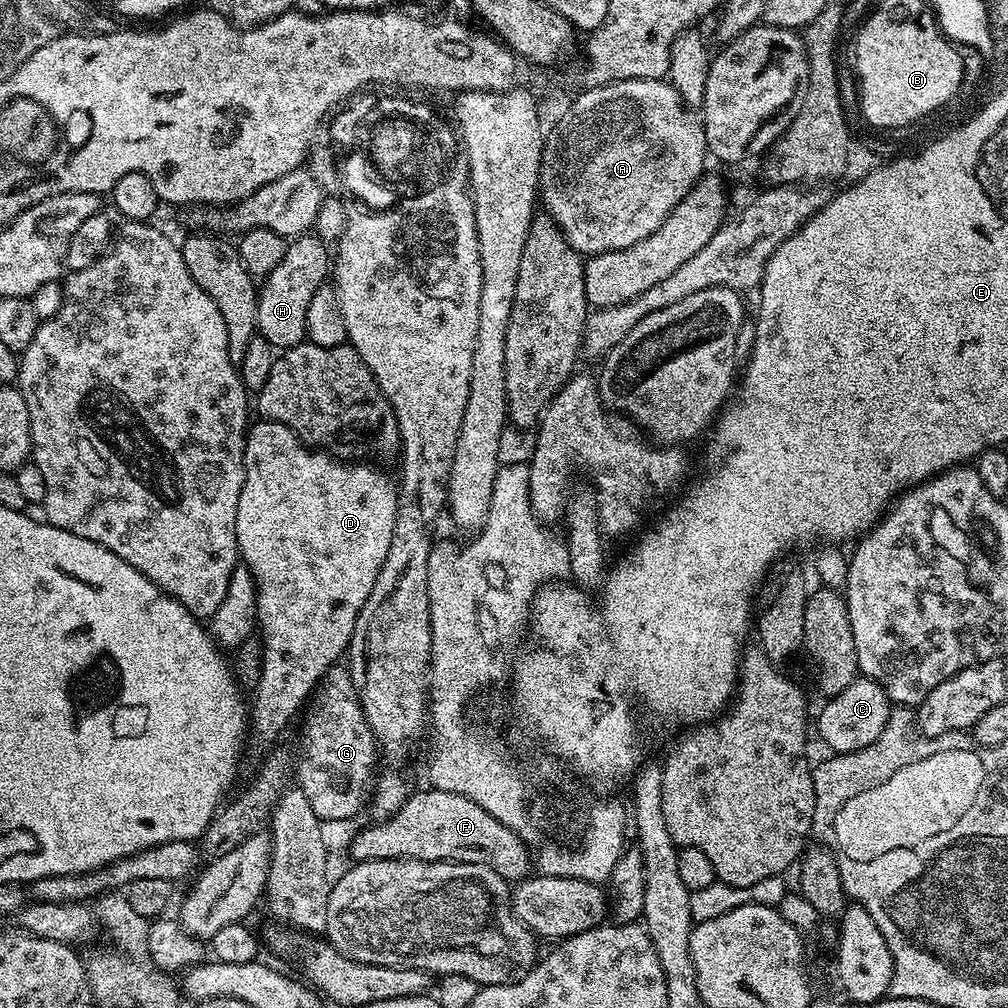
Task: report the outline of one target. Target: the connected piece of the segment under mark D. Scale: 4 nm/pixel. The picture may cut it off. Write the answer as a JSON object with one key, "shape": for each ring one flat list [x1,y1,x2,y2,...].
{"shape":[[257,419,249,427,244,438,244,481,242,494,238,494,238,514,236,515,236,550,239,559,250,570,256,583,256,622,258,636,264,645,262,654,262,674,257,682,254,695,256,701,250,704,250,740,256,744,272,744,284,732,284,727,296,716,300,707,309,703,310,697,317,691,318,685,326,673,337,663,336,660,348,651,348,643,352,640,354,626,358,622,358,614,370,598,370,590,374,590,374,582,378,582,378,570,382,570,382,562,386,562,386,553,390,550,390,538,394,538,394,522,396,521,396,493,398,484,372,462,345,462,335,456,329,456,323,450,308,447,288,429,285,424,276,420]]}

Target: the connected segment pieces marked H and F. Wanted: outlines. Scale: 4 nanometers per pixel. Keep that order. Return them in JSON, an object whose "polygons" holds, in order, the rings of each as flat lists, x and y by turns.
{"polygons":[[[305,234,288,240,288,249,282,262,270,270,268,276,263,277,258,288,256,298,256,326,259,335,276,350,287,350,306,340,306,310,310,307,310,298,320,288,325,287,326,279,330,276,330,248,325,241,315,234]],[[429,787,427,791,413,791,409,795,408,801,391,818,374,822,370,828,362,829,352,840,353,857,351,859,356,862,361,860,447,860,449,864,477,864,478,866,486,866,490,870,494,870,494,874,498,874,509,882,519,882,529,875,530,853,528,847,525,846,523,838,513,828,502,826,502,822,498,822,498,818,494,818,494,814,486,814,486,810,482,810,482,806,478,806,478,802,470,802,470,798,462,798,462,794,450,794,434,787]]]}

